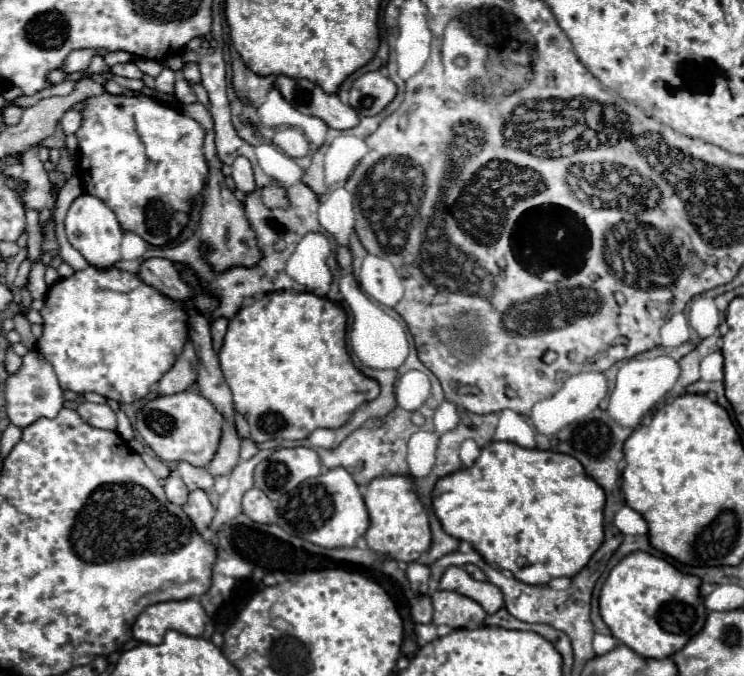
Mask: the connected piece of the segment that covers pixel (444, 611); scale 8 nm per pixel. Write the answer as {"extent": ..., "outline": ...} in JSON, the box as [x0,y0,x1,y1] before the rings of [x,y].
{"extent":[431,591,485,629],"outline":[[[435,591],[431,601],[435,625],[449,625],[453,629],[477,629],[485,623],[485,609],[477,601],[457,591]]]}

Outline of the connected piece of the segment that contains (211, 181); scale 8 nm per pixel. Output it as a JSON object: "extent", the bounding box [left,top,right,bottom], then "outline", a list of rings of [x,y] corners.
{"extent":[199,169,261,271],"outline":[[[221,169],[209,171],[207,181],[205,181],[199,237],[203,243],[207,243],[211,247],[211,251],[207,253],[207,261],[215,267],[215,271],[223,271],[233,265],[253,267],[261,259],[261,253],[259,253],[257,241],[255,241],[255,233],[245,219],[243,205],[233,195],[233,191],[225,185],[225,175]]]}

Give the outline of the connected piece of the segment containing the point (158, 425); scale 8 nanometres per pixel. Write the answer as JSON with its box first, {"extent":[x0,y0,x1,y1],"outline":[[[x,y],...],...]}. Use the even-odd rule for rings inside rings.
{"extent":[137,391,223,467],"outline":[[[195,391],[155,397],[137,413],[139,435],[163,461],[187,461],[193,467],[207,467],[217,453],[223,433],[223,417],[215,405]]]}

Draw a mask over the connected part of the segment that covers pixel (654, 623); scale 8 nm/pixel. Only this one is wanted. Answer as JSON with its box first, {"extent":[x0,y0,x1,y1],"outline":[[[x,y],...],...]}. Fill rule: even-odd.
{"extent":[599,551,709,659],"outline":[[[635,551],[609,573],[601,589],[599,611],[615,639],[641,657],[665,659],[681,651],[705,625],[709,611],[701,601],[699,587],[697,575],[687,575],[657,555]]]}

